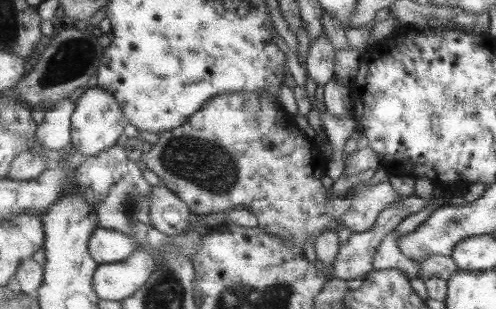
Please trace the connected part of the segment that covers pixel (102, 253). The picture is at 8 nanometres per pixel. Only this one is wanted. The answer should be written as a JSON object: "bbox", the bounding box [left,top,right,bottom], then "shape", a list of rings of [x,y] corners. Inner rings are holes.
{"bbox":[90,227,137,264],"shape":[[[97,227],[90,241],[90,253],[98,264],[125,261],[137,251],[136,241],[114,229]]]}

